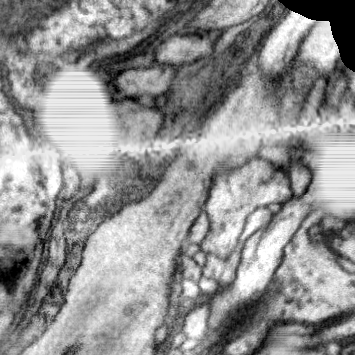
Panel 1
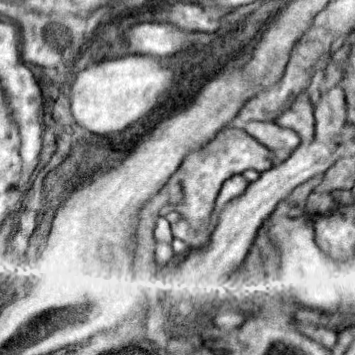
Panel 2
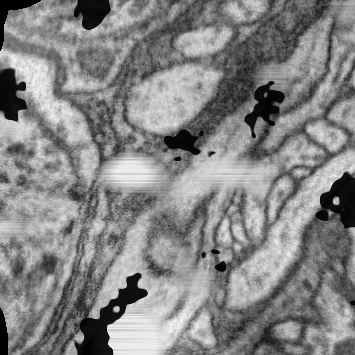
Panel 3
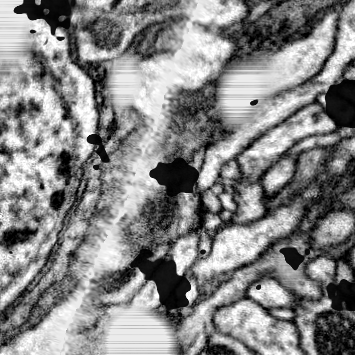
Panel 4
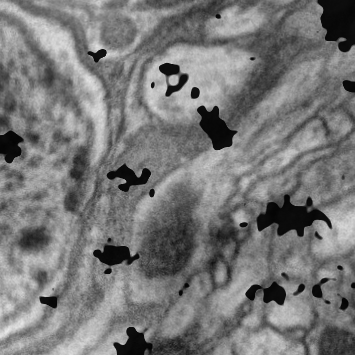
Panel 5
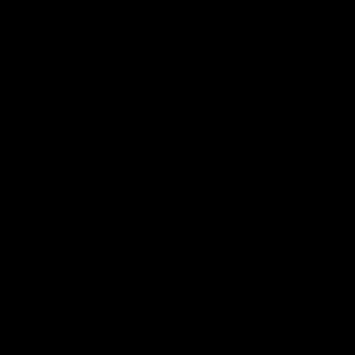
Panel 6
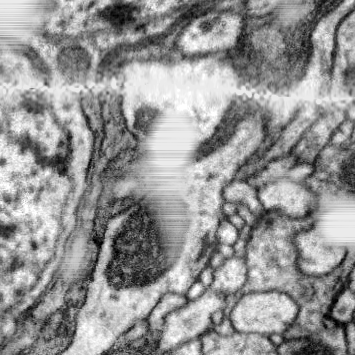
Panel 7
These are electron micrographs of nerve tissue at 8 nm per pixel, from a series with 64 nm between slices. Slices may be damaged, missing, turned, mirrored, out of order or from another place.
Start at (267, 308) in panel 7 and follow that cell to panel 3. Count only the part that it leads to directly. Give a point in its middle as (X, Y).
(287, 332)

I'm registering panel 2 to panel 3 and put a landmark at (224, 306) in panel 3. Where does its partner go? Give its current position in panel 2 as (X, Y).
(180, 301)

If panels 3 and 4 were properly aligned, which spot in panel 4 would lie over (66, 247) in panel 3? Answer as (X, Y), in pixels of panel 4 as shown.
(50, 219)

